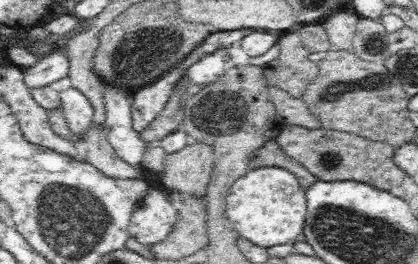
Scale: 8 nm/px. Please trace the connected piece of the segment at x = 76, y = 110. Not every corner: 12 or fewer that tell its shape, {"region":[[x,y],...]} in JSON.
{"region":[[75,88],[58,93],[73,133],[85,139],[93,121],[92,105]]}

